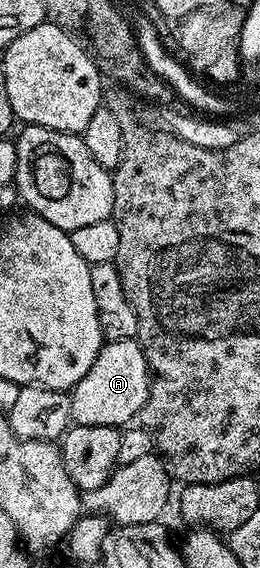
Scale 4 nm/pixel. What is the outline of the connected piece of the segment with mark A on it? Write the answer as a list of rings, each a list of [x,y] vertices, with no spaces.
[[[135,338],[105,342],[94,364],[90,364],[90,372],[70,391],[72,422],[78,426],[127,427],[147,404],[149,385],[148,361]]]

